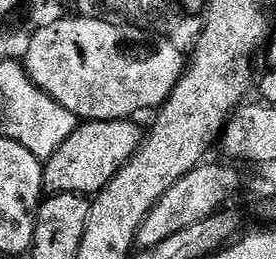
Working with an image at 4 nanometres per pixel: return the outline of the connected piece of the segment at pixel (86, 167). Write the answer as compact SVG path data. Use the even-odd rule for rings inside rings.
M122 118L108 122L80 121L72 135L46 159L43 168L43 188L48 195L99 194L117 176L117 172L139 151L145 134L139 131L138 121Z

